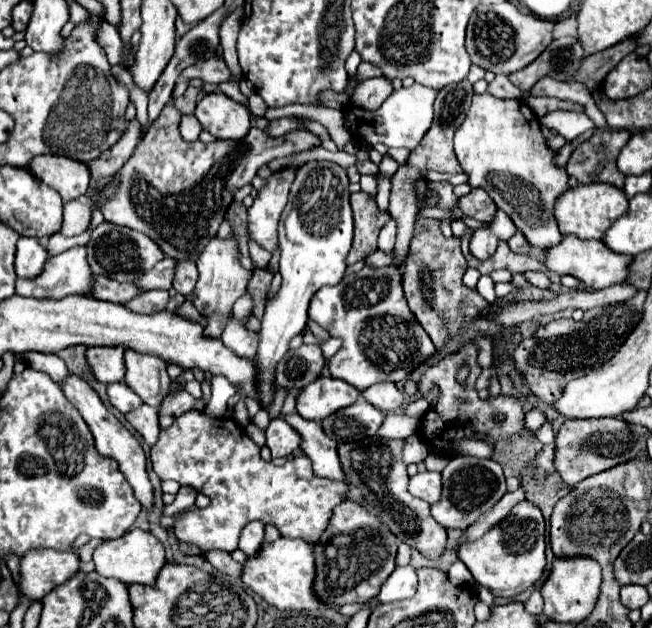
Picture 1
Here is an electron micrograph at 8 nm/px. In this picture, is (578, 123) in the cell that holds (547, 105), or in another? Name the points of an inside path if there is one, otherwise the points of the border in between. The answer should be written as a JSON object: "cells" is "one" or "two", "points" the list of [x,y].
{"cells":"two","points":[[539,120],[543,116],[553,113],[555,110],[558,109],[566,111],[584,112]]}

